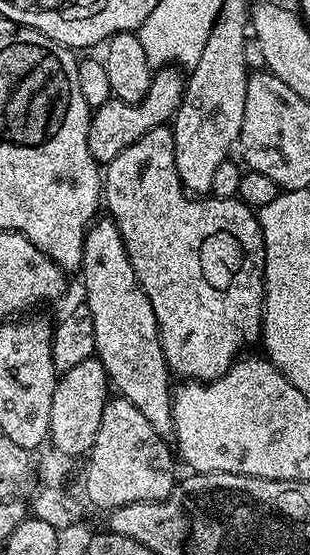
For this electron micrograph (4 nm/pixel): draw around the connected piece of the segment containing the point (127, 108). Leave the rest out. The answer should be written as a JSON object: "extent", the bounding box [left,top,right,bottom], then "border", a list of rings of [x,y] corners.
{"extent":[88,67,185,163],"border":[[[160,67],[152,74],[150,91],[136,105],[113,99],[105,105],[95,106],[88,132],[90,155],[93,159],[98,163],[110,162],[122,151],[126,151],[130,143],[142,139],[142,135],[146,135],[160,125],[168,125],[175,118],[184,98],[185,80],[185,74],[179,68]]]}

